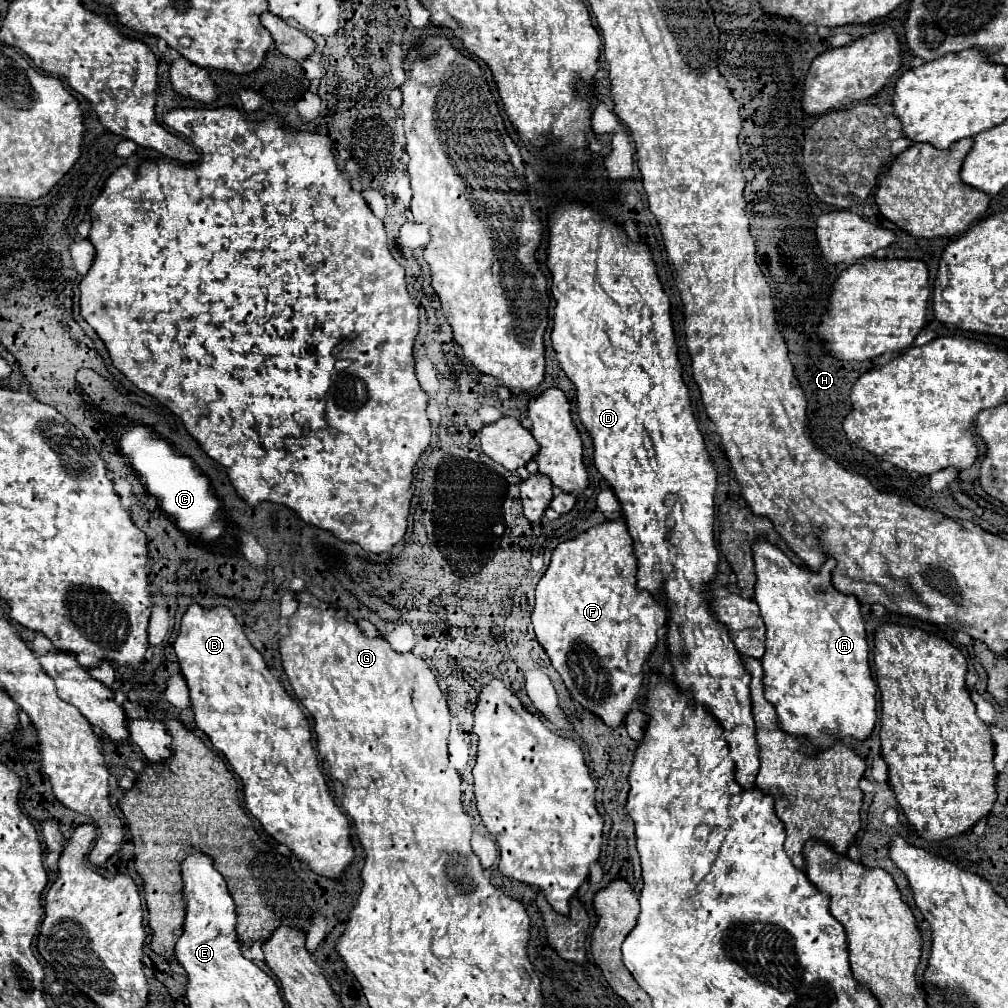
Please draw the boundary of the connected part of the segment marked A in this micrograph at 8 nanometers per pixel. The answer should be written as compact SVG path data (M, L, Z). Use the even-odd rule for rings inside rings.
M759 538L753 544L753 562L755 562L755 602L761 608L761 616L767 628L767 642L765 642L765 654L761 658L763 662L763 670L765 670L765 698L775 706L777 710L777 718L779 718L779 726L781 730L795 734L795 736L807 736L809 738L809 750L819 750L825 746L831 746L835 740L843 740L843 738L855 738L855 740L865 740L869 738L873 726L877 720L877 686L873 682L871 670L869 670L869 646L867 646L867 638L865 638L865 622L861 616L861 604L853 594L841 594L833 588L831 584L831 572L835 568L835 560L827 558L819 570L811 570L807 566L799 566L795 562L789 560L789 556L785 552L781 552L775 544Z

